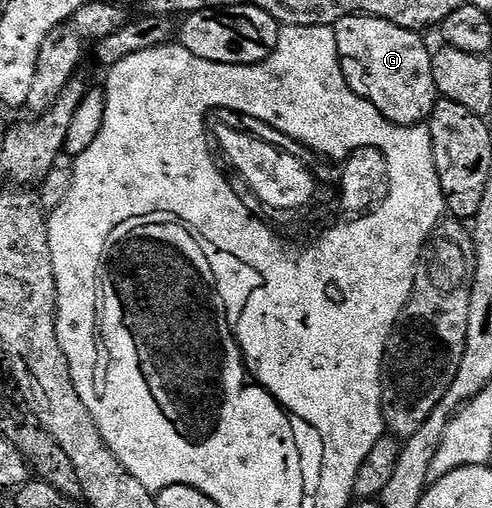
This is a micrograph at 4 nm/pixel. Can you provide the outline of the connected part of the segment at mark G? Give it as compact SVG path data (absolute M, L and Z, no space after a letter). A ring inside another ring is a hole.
M347 16L337 22L334 31L342 74L350 90L373 104L390 122L407 128L414 124L424 124L436 108L438 99L432 69L433 53L428 52L427 46L424 45L425 37L419 32L411 32L402 26L394 26L394 22L386 22L382 18L373 16Z

